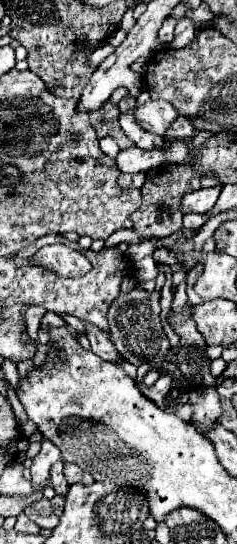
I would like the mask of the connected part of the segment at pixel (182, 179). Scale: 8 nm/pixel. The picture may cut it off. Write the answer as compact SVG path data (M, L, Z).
M163 164L159 168L153 168L147 172L147 180L141 188L143 194L143 202L139 206L139 210L135 210L131 214L131 222L133 222L133 230L137 234L141 234L143 238L165 238L175 234L177 230L181 230L181 198L193 190L201 188L201 180L199 176L195 176L195 172L191 172L189 164Z

